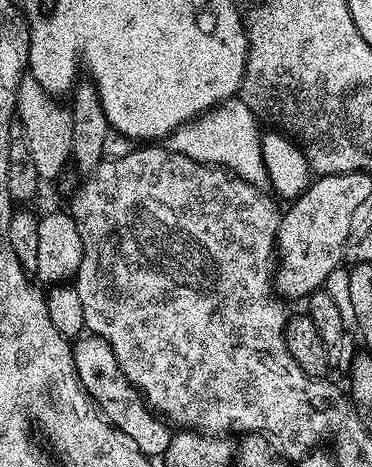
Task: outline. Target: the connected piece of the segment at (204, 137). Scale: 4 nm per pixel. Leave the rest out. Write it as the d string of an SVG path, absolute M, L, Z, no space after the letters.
M234 97L212 107L210 111L190 123L184 123L175 129L167 140L170 151L178 151L197 163L210 163L213 167L223 167L232 175L239 176L243 181L254 185L266 182L265 166L261 153L261 135L259 121L247 109L247 105L239 97Z

